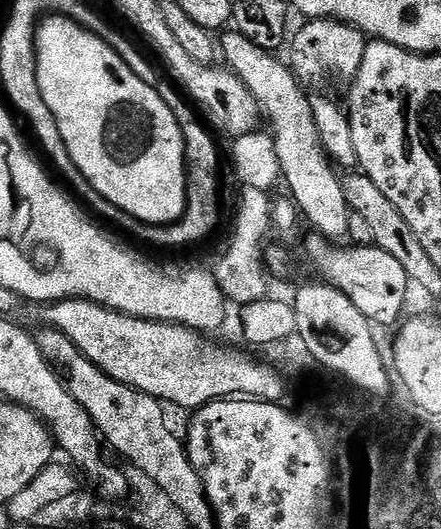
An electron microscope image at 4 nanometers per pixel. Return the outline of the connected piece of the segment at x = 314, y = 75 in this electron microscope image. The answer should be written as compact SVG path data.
M311 19L302 24L297 32L292 32L291 42L288 44L287 62L293 74L309 89L329 89L325 87L340 79L348 80L363 61L367 42L365 32L358 27L350 27L347 23L340 23L337 19Z

